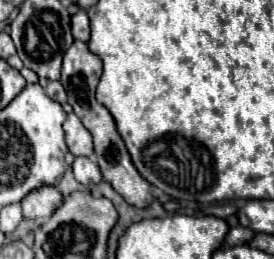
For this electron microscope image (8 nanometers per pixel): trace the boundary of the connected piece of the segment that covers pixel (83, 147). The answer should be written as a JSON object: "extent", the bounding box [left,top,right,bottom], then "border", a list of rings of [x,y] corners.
{"extent":[64,113,94,157],"border":[[[70,113],[66,123],[64,123],[64,131],[66,131],[66,145],[70,149],[72,155],[84,155],[84,157],[92,157],[94,149],[92,149],[92,135],[88,133],[88,129],[82,125],[82,121]]]}

